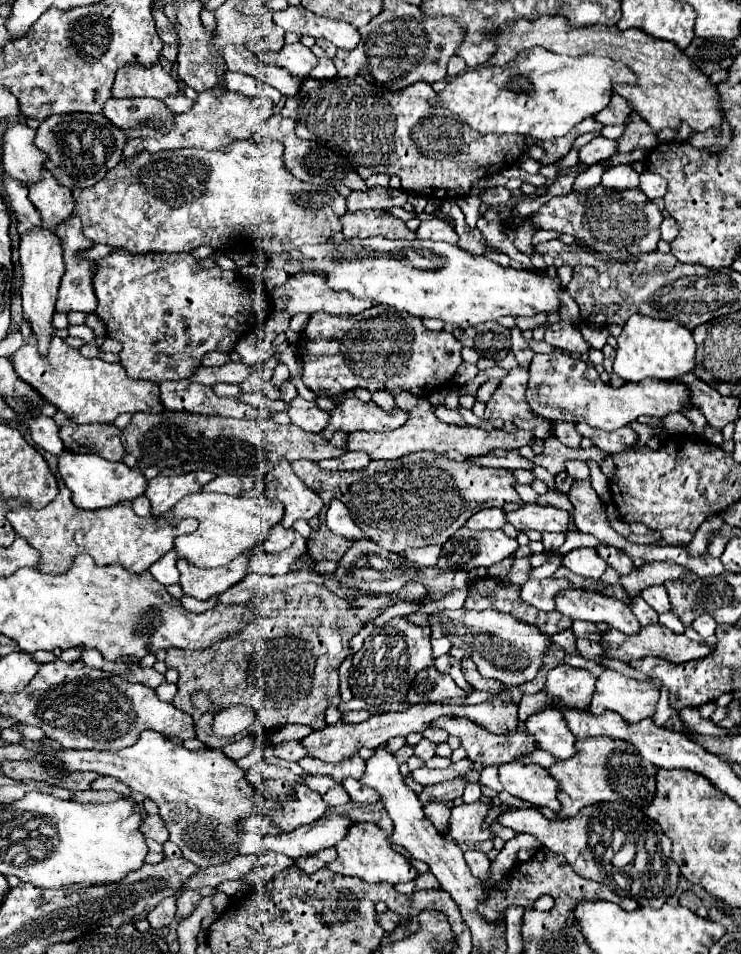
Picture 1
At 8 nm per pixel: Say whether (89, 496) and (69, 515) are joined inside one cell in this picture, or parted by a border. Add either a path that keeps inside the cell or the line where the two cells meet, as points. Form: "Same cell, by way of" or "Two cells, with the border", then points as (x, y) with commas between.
Two cells, with the border (64, 487), (69, 488), (73, 504), (83, 510), (98, 510), (99, 508), (117, 505), (119, 502), (129, 502)

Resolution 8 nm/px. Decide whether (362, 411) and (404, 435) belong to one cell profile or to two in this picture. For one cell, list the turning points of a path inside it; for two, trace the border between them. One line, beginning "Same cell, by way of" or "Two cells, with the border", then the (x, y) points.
Two cells, with the border (348, 435), (358, 431), (382, 434), (389, 430), (397, 429), (406, 422), (409, 415), (405, 410), (398, 409)

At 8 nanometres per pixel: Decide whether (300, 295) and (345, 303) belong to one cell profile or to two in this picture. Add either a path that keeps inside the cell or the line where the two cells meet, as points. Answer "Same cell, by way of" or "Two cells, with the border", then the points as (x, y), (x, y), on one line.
Same cell, by way of (312, 297)

